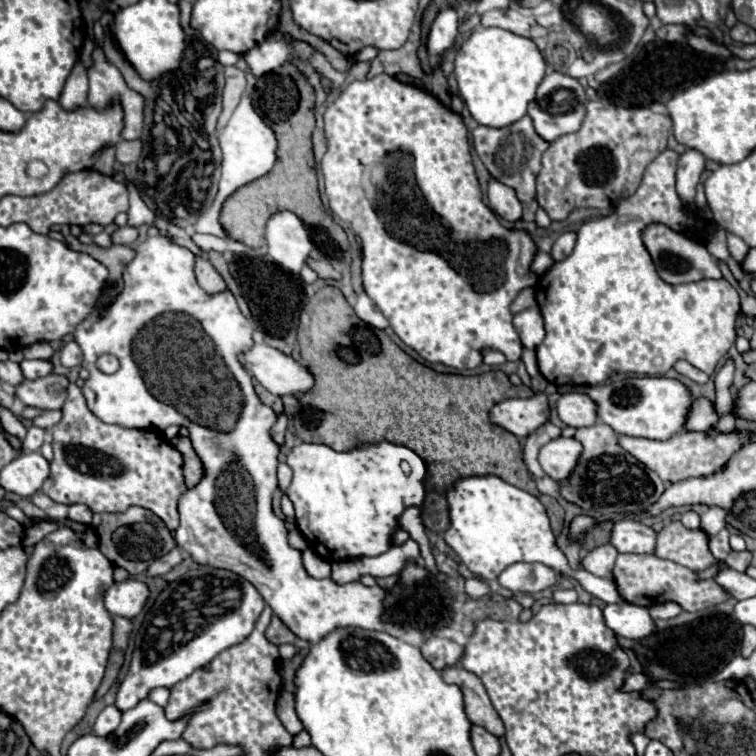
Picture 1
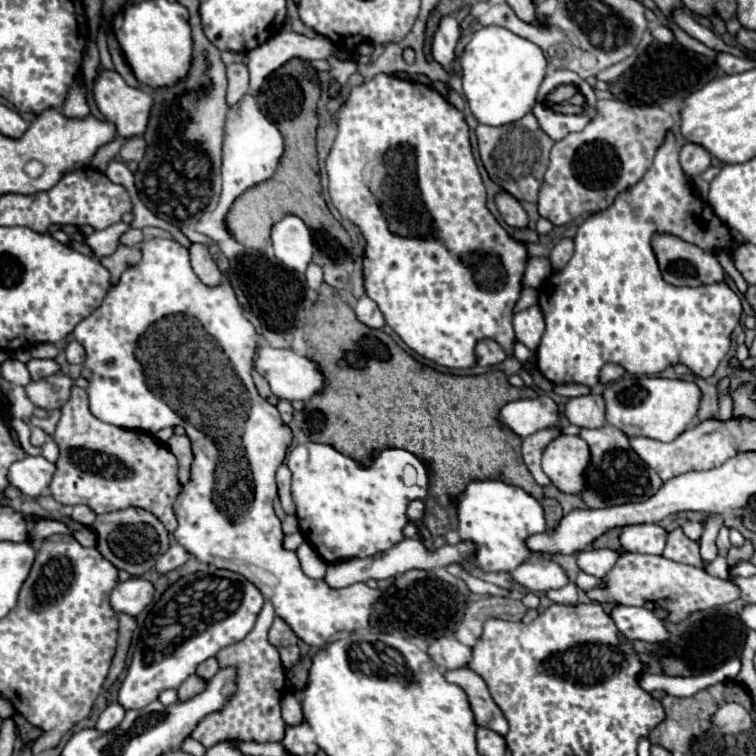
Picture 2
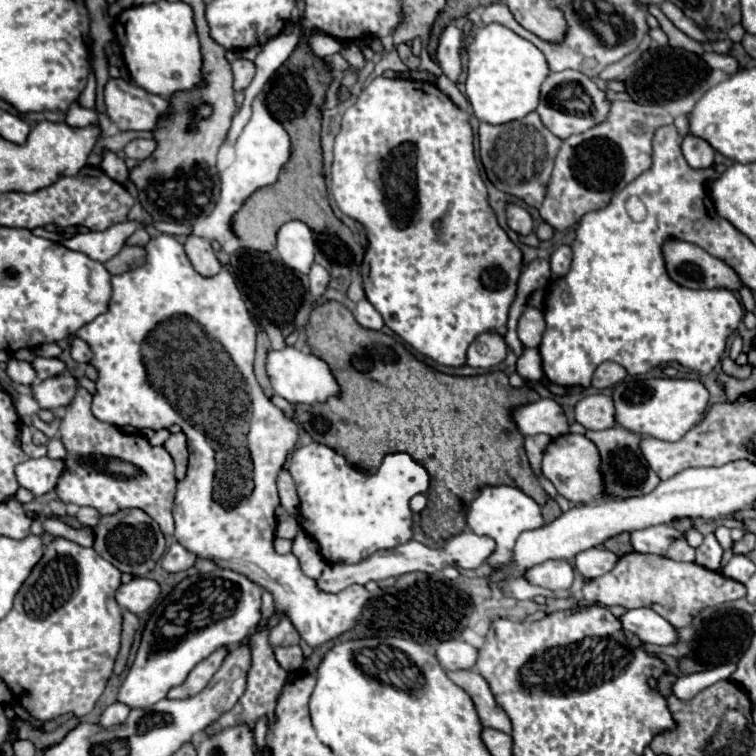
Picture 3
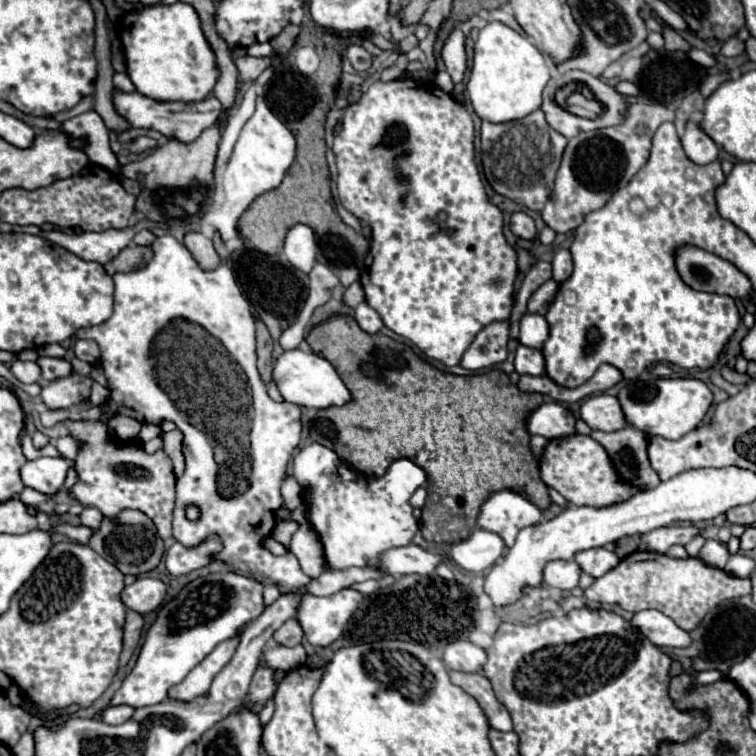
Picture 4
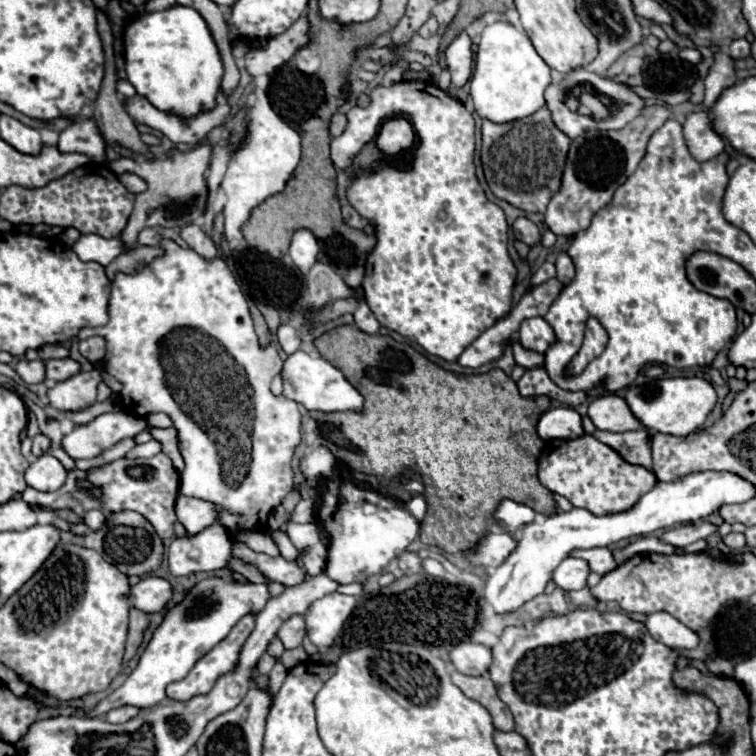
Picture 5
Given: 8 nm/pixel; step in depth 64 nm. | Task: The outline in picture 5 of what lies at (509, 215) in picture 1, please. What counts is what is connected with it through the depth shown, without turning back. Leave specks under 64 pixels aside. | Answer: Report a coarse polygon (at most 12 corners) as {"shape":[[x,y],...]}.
{"shape":[[524,216],[514,220],[518,240],[534,246],[540,242],[538,226]]}

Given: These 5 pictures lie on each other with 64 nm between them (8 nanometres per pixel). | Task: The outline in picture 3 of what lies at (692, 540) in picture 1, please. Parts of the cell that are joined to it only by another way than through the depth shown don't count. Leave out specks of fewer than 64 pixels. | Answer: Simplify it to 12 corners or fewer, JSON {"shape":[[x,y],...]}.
{"shape":[[676,538],[666,556],[694,562],[694,548],[686,538]]}

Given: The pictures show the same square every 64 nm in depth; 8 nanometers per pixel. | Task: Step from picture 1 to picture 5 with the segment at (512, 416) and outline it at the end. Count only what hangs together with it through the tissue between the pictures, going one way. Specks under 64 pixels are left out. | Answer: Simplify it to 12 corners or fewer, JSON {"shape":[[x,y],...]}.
{"shape":[[550,408],[536,424],[542,440],[570,440],[584,434],[580,414]]}

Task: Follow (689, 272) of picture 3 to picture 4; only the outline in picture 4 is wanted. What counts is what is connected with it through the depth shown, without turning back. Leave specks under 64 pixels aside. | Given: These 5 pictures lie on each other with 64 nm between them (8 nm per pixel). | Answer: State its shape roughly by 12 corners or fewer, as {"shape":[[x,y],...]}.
{"shape":[[698,246],[674,250],[678,276],[694,290],[748,300],[750,280]]}

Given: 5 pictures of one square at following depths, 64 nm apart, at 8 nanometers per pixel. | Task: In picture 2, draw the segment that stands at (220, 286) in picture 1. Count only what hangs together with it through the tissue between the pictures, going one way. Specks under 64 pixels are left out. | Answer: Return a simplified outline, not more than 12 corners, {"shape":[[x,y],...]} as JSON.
{"shape":[[192,244],[190,260],[206,286],[224,282],[224,274],[210,258],[208,248]]}

